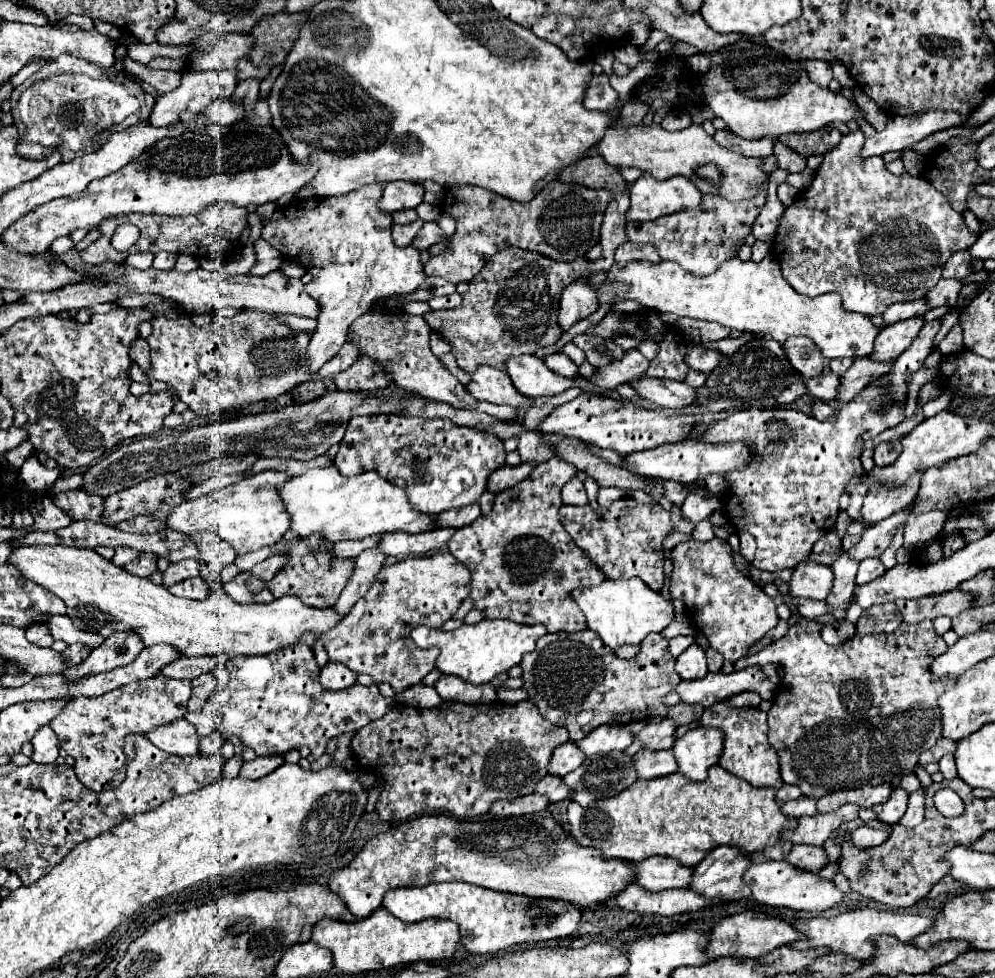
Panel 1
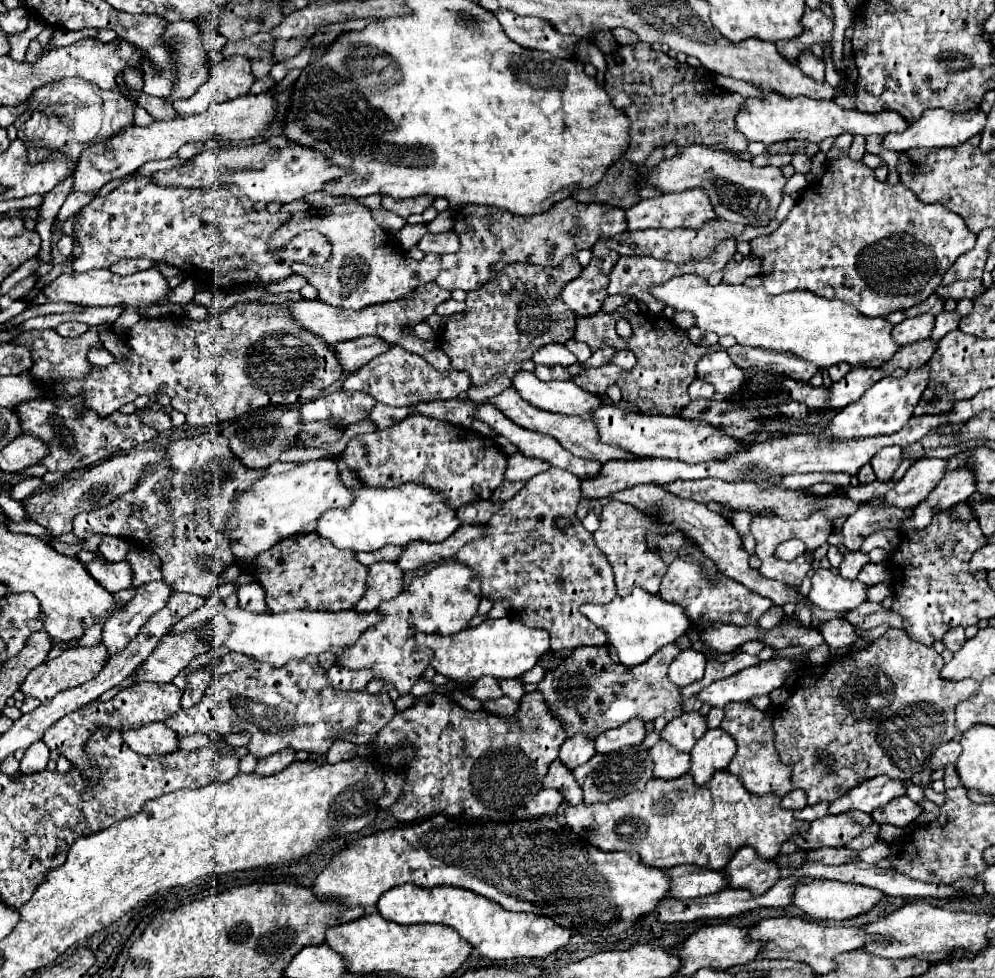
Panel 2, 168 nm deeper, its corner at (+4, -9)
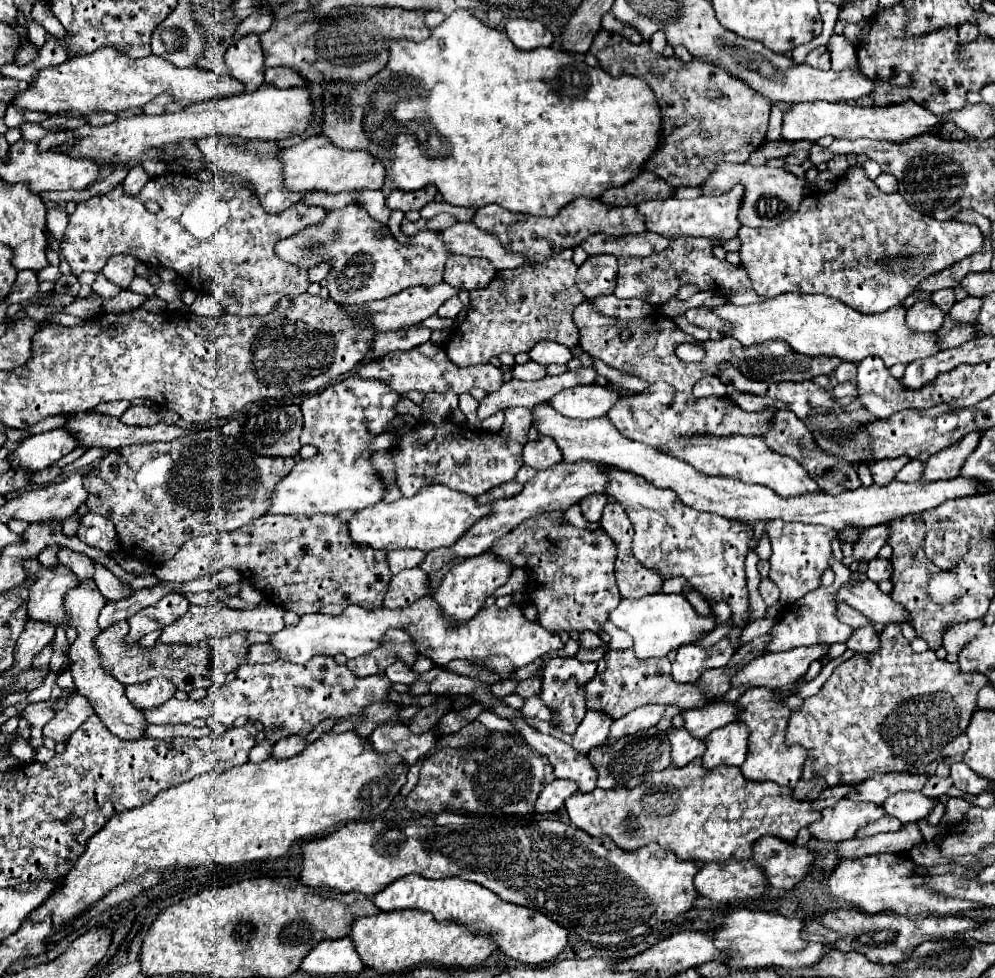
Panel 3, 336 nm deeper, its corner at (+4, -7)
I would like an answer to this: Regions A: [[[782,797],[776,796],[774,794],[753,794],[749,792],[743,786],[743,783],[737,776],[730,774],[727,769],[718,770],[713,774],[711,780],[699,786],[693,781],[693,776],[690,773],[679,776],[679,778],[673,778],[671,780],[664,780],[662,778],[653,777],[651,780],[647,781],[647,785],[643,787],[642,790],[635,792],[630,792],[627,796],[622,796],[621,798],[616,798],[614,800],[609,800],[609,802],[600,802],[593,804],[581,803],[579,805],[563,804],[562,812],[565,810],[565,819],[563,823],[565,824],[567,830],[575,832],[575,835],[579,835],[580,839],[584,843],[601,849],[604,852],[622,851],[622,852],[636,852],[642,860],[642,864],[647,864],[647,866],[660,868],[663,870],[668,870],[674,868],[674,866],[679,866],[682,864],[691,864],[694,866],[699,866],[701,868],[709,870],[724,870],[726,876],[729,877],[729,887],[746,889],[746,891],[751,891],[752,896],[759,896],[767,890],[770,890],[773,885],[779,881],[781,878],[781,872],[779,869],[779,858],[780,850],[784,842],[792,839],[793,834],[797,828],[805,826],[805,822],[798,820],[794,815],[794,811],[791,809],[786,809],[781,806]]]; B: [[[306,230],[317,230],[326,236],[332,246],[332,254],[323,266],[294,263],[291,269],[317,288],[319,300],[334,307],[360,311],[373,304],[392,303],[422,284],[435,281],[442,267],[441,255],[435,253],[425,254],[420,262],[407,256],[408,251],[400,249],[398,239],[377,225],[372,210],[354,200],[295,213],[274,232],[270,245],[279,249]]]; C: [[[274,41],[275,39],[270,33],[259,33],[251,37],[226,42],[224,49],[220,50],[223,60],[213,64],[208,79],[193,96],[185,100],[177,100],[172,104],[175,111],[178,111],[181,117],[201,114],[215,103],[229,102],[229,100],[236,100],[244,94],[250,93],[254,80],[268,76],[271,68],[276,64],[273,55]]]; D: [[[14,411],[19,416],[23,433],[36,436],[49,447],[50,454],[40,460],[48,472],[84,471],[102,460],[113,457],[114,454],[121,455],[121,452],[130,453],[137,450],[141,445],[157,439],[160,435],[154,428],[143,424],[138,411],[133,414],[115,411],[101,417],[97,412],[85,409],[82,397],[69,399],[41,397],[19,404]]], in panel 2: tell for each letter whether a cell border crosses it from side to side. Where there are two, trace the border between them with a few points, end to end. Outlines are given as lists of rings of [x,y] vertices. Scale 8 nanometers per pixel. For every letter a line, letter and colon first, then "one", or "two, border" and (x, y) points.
A: two, border (776, 859), (762, 858), (752, 847), (744, 845), (732, 857), (724, 869)
B: one
C: two, border (222, 58), (236, 54), (244, 55), (249, 60), (251, 72), (256, 78)
D: one

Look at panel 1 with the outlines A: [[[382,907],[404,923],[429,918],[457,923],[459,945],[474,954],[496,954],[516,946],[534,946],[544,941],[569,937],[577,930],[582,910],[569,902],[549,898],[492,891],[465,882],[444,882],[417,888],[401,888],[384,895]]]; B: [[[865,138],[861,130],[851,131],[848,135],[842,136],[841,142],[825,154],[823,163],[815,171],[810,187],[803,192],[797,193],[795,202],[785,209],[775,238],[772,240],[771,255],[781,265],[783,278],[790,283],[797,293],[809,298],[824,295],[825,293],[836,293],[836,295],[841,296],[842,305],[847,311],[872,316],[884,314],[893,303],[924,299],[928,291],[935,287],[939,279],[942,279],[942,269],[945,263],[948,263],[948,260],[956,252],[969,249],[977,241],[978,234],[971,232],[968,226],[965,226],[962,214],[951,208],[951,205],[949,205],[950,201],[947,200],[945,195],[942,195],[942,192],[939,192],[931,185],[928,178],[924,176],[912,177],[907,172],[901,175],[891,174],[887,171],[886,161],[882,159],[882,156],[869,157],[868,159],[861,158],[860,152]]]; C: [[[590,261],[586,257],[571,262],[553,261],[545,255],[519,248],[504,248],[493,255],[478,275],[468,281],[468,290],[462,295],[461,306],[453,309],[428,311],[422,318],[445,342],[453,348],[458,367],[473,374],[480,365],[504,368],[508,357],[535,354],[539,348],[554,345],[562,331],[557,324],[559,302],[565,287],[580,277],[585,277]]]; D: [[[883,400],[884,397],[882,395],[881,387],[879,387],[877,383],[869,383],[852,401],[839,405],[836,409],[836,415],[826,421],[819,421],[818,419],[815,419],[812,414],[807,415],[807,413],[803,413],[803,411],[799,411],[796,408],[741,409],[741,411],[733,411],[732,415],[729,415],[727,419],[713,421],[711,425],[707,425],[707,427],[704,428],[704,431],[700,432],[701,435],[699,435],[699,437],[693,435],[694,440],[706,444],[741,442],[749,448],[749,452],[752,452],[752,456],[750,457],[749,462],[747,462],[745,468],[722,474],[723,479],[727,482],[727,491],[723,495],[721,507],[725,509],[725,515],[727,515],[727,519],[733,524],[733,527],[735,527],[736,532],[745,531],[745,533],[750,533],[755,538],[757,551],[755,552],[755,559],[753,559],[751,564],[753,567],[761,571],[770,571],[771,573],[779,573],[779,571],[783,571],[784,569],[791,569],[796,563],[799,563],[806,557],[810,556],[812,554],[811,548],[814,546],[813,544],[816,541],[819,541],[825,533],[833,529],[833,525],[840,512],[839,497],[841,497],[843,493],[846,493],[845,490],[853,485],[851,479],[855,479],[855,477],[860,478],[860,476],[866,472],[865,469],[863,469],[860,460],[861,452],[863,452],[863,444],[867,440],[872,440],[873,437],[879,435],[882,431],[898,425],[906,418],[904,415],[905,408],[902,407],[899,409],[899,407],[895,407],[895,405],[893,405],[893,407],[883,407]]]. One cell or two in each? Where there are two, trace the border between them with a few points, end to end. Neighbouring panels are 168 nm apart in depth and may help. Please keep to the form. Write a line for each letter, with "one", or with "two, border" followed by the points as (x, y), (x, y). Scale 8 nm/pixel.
A: one
B: one
C: one
D: one

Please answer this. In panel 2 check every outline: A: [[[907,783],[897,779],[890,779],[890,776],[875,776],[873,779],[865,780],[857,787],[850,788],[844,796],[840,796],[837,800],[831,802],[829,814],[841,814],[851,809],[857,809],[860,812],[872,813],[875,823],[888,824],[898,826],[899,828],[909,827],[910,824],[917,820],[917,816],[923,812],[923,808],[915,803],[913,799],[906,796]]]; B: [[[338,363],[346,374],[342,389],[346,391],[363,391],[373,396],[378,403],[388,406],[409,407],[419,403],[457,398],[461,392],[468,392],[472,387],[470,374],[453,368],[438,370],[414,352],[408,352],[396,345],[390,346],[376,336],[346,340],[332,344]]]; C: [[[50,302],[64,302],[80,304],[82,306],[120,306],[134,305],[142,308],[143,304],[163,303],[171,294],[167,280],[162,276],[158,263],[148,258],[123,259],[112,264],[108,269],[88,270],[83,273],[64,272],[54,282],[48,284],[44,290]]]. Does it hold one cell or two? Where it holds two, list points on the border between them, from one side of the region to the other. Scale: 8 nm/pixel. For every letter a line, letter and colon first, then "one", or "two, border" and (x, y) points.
A: two, border (905, 795), (893, 797), (887, 803), (876, 807), (871, 812)
B: two, border (391, 346), (361, 367), (346, 374)
C: two, border (154, 265), (125, 275), (119, 275), (107, 269)

